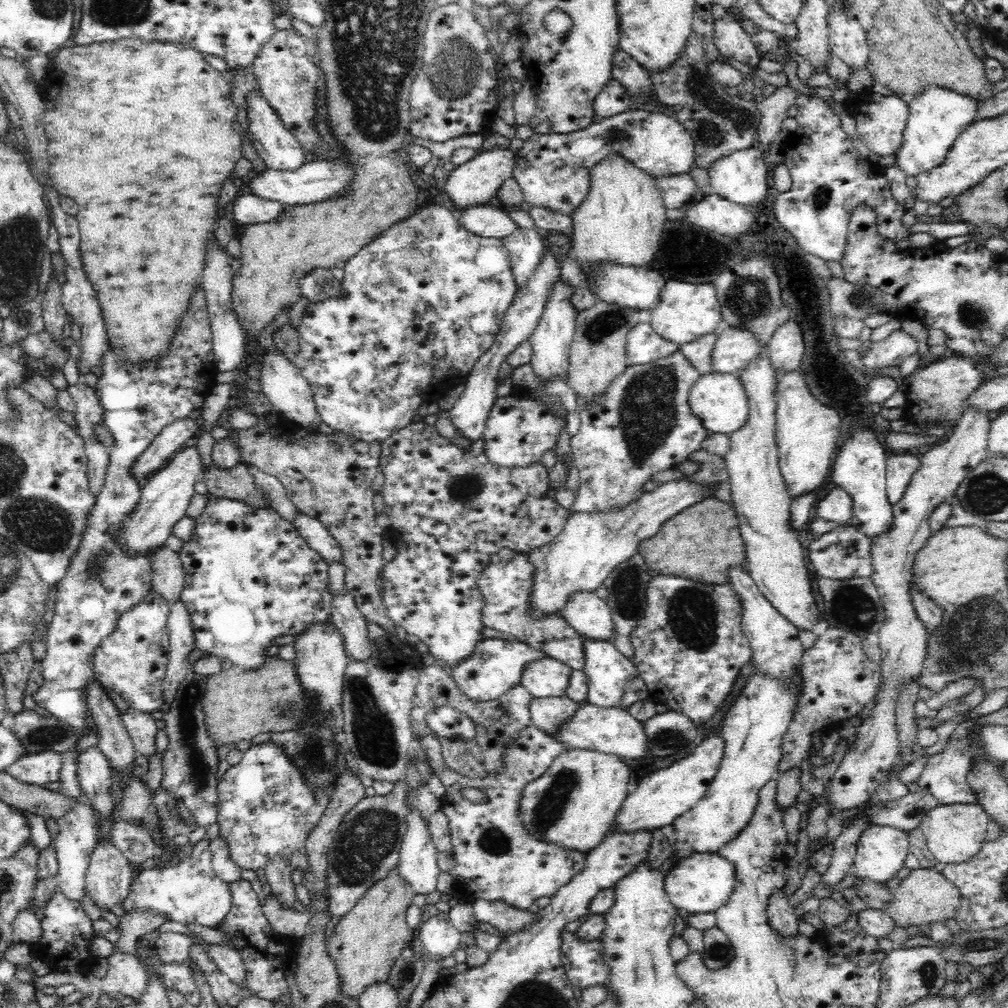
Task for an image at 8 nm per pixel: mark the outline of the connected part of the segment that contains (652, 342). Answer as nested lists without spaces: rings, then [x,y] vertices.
[[[638,323],[627,334],[627,366],[648,364],[679,350],[679,346],[662,338],[650,323]]]

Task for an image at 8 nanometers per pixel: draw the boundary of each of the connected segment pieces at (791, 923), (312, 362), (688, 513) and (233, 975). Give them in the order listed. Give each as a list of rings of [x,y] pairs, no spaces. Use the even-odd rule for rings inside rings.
[[[783,888],[774,890],[774,894],[768,898],[767,917],[776,934],[786,936],[798,936],[798,919],[794,914],[794,907],[788,903],[790,896],[786,896]]]
[[[430,204],[426,207],[423,207],[421,210],[417,210],[412,216],[405,218],[404,220],[398,221],[396,224],[388,227],[388,230],[385,230],[383,233],[380,233],[376,238],[372,239],[372,242],[369,242],[364,246],[363,249],[360,249],[355,255],[352,255],[352,258],[349,258],[345,261],[345,275],[344,280],[342,280],[342,290],[343,293],[338,297],[332,297],[324,299],[322,302],[308,303],[307,308],[304,311],[303,317],[301,318],[300,324],[298,326],[298,338],[299,338],[299,350],[298,354],[295,356],[293,362],[300,369],[302,376],[310,383],[313,392],[313,399],[316,403],[317,413],[320,415],[321,421],[324,424],[328,424],[330,428],[333,428],[335,431],[340,431],[350,435],[355,440],[364,440],[366,442],[380,441],[382,442],[385,438],[392,436],[396,431],[402,430],[404,427],[407,427],[414,415],[417,414],[418,408],[423,404],[428,404],[431,402],[439,402],[439,400],[448,392],[448,389],[451,389],[453,386],[459,386],[464,384],[466,377],[469,375],[470,369],[474,366],[474,363],[494,344],[497,334],[502,326],[502,320],[510,308],[512,301],[517,293],[517,285],[512,275],[512,265],[510,264],[509,251],[504,246],[501,238],[484,238],[478,236],[477,234],[472,234],[467,230],[464,230],[457,221],[456,213],[450,211],[446,207],[442,207],[437,204]]]
[[[707,498],[664,522],[658,533],[641,542],[638,553],[658,574],[680,574],[682,578],[719,585],[729,582],[730,566],[742,564],[747,570],[744,548],[735,508],[718,498]]]
[[[206,943],[204,945],[207,957],[218,964],[218,970],[230,981],[244,992],[244,981],[246,981],[246,969],[244,961],[240,958],[237,950],[229,948],[228,945]]]

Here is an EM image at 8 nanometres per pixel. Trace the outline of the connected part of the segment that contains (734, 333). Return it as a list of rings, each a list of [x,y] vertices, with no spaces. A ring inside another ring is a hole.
[[[723,325],[711,352],[711,367],[714,373],[737,374],[760,353],[761,346],[752,332]]]

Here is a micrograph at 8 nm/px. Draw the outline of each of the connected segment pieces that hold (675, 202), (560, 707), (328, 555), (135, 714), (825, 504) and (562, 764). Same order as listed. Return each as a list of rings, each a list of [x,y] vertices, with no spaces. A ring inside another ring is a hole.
[[[690,173],[661,176],[656,179],[666,210],[690,205],[697,189]]]
[[[567,694],[546,698],[532,697],[531,719],[536,728],[555,738],[555,732],[575,713],[578,705]]]
[[[298,511],[293,526],[308,546],[320,554],[327,564],[337,561],[343,562],[342,549],[334,541],[334,537],[328,533],[328,530],[319,521],[316,521],[316,518],[311,518]]]
[[[130,707],[125,712],[120,713],[123,727],[130,735],[135,746],[135,751],[147,758],[156,753],[156,719],[149,712],[142,712]]]
[[[836,487],[816,504],[816,516],[824,521],[836,522],[838,525],[850,525],[852,508],[853,499],[850,494]]]
[[[563,750],[540,778],[524,786],[520,796],[520,821],[524,828],[528,829],[536,839],[550,841],[588,854],[609,832],[609,826],[635,782],[635,778],[632,778],[631,766],[628,766],[623,759],[616,754],[596,750]]]

